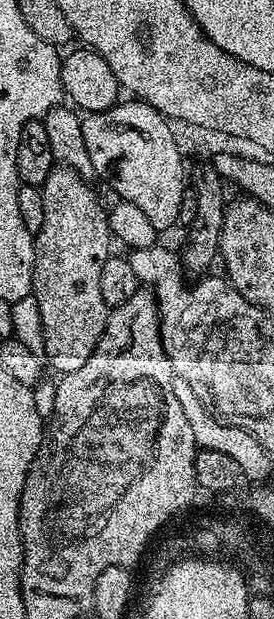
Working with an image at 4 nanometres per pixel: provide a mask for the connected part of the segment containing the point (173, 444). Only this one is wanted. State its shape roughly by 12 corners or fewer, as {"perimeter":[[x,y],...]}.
{"perimeter":[[153,291],[57,380],[20,583],[94,603],[196,499]]}

